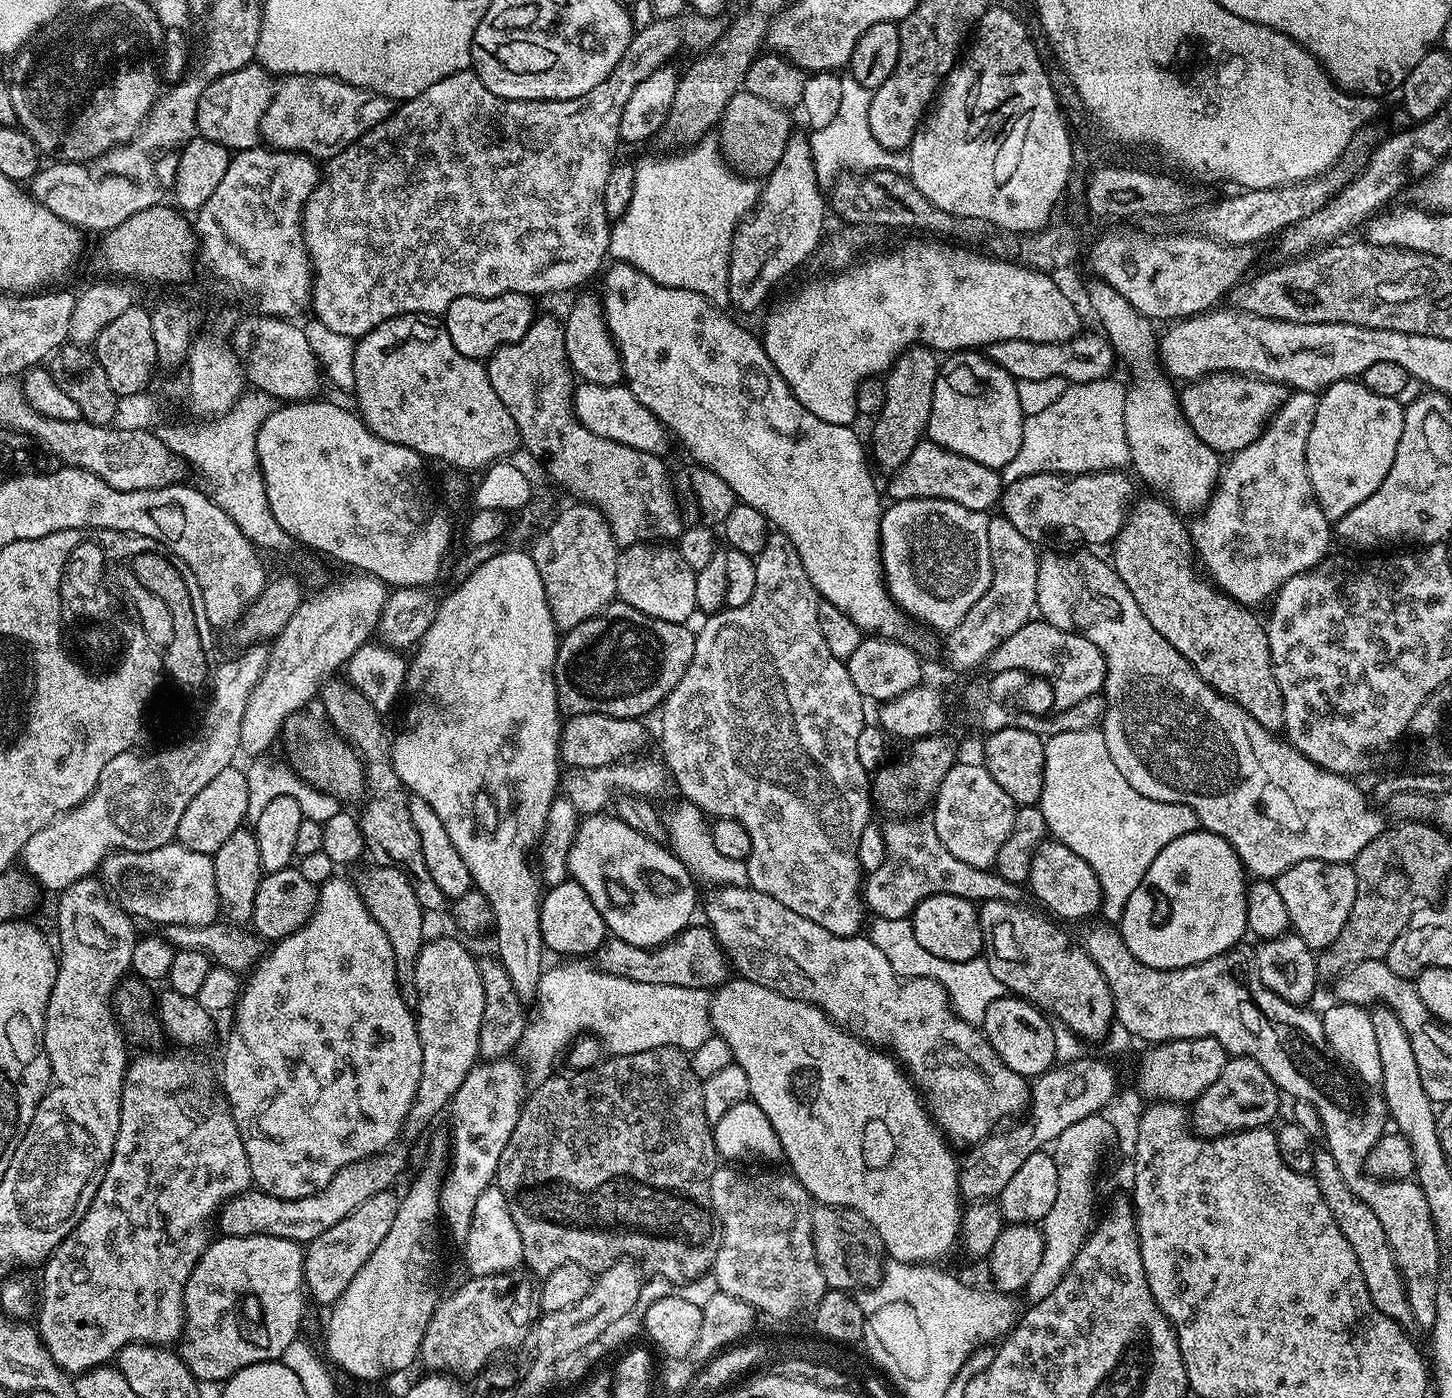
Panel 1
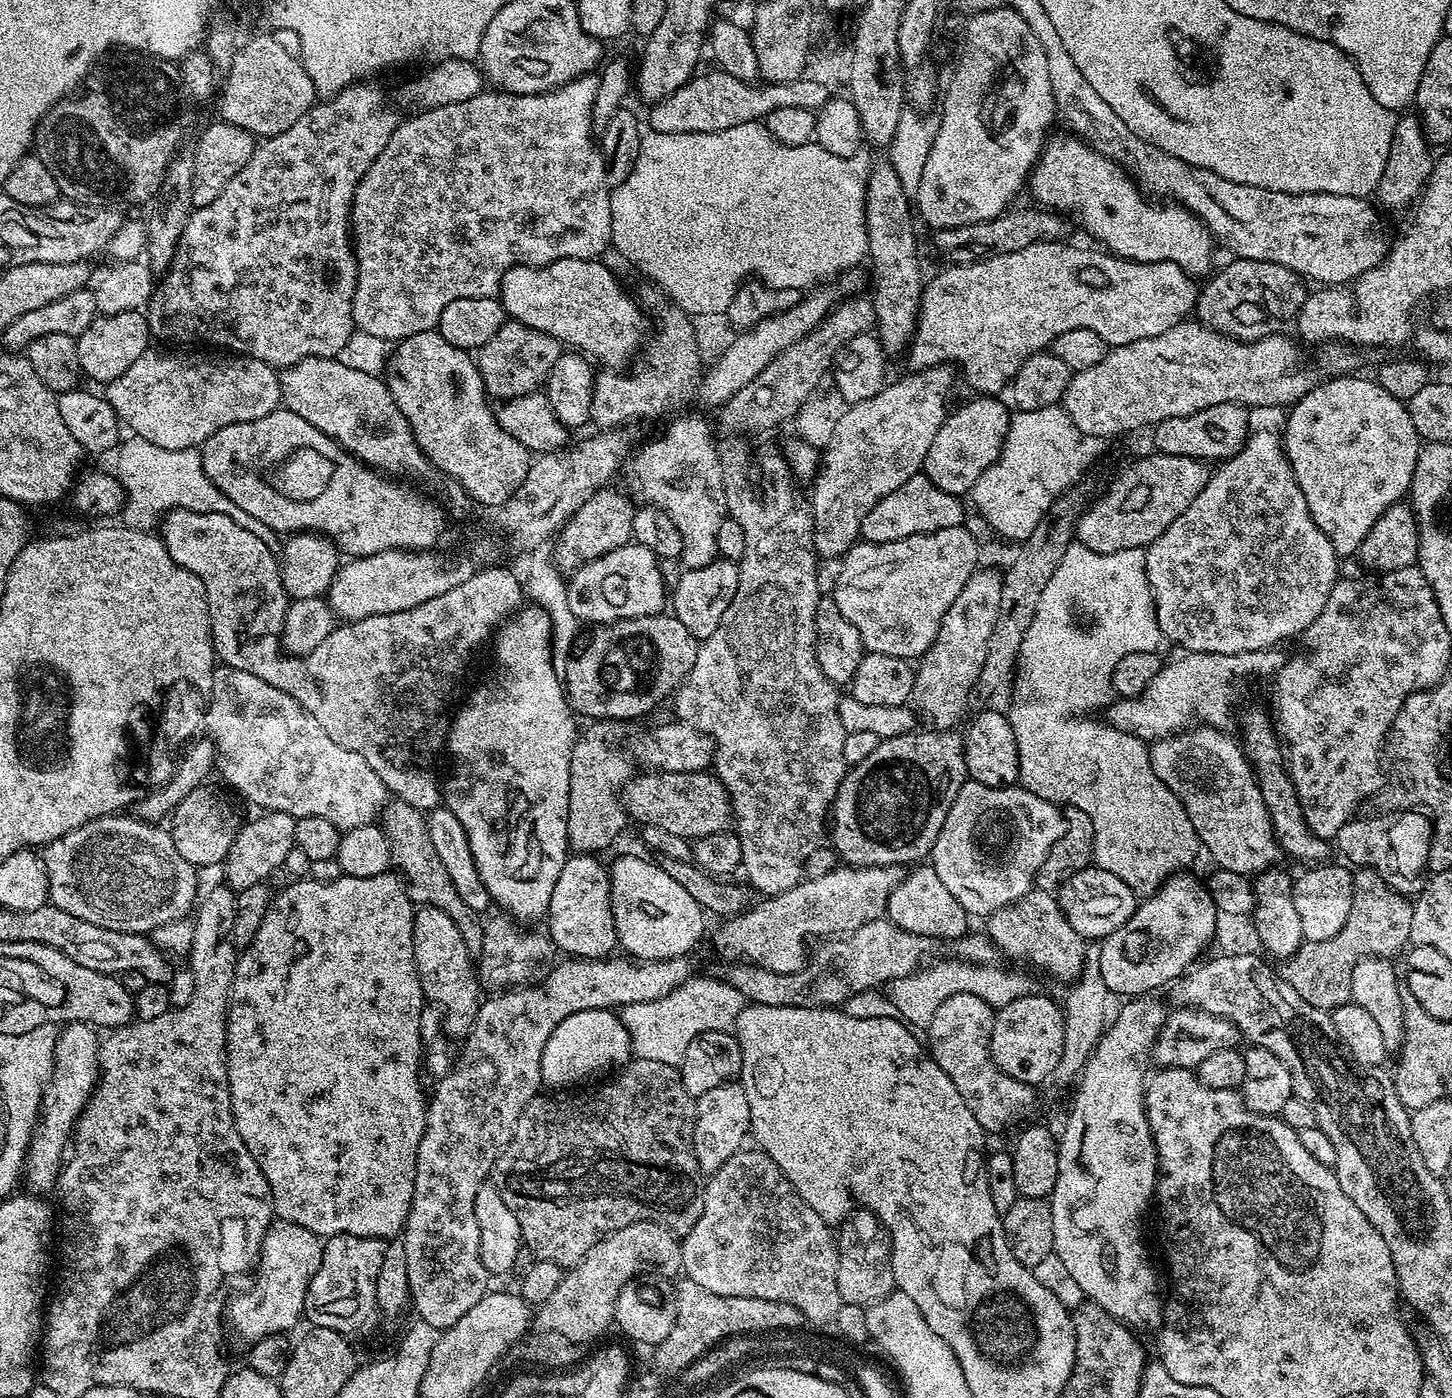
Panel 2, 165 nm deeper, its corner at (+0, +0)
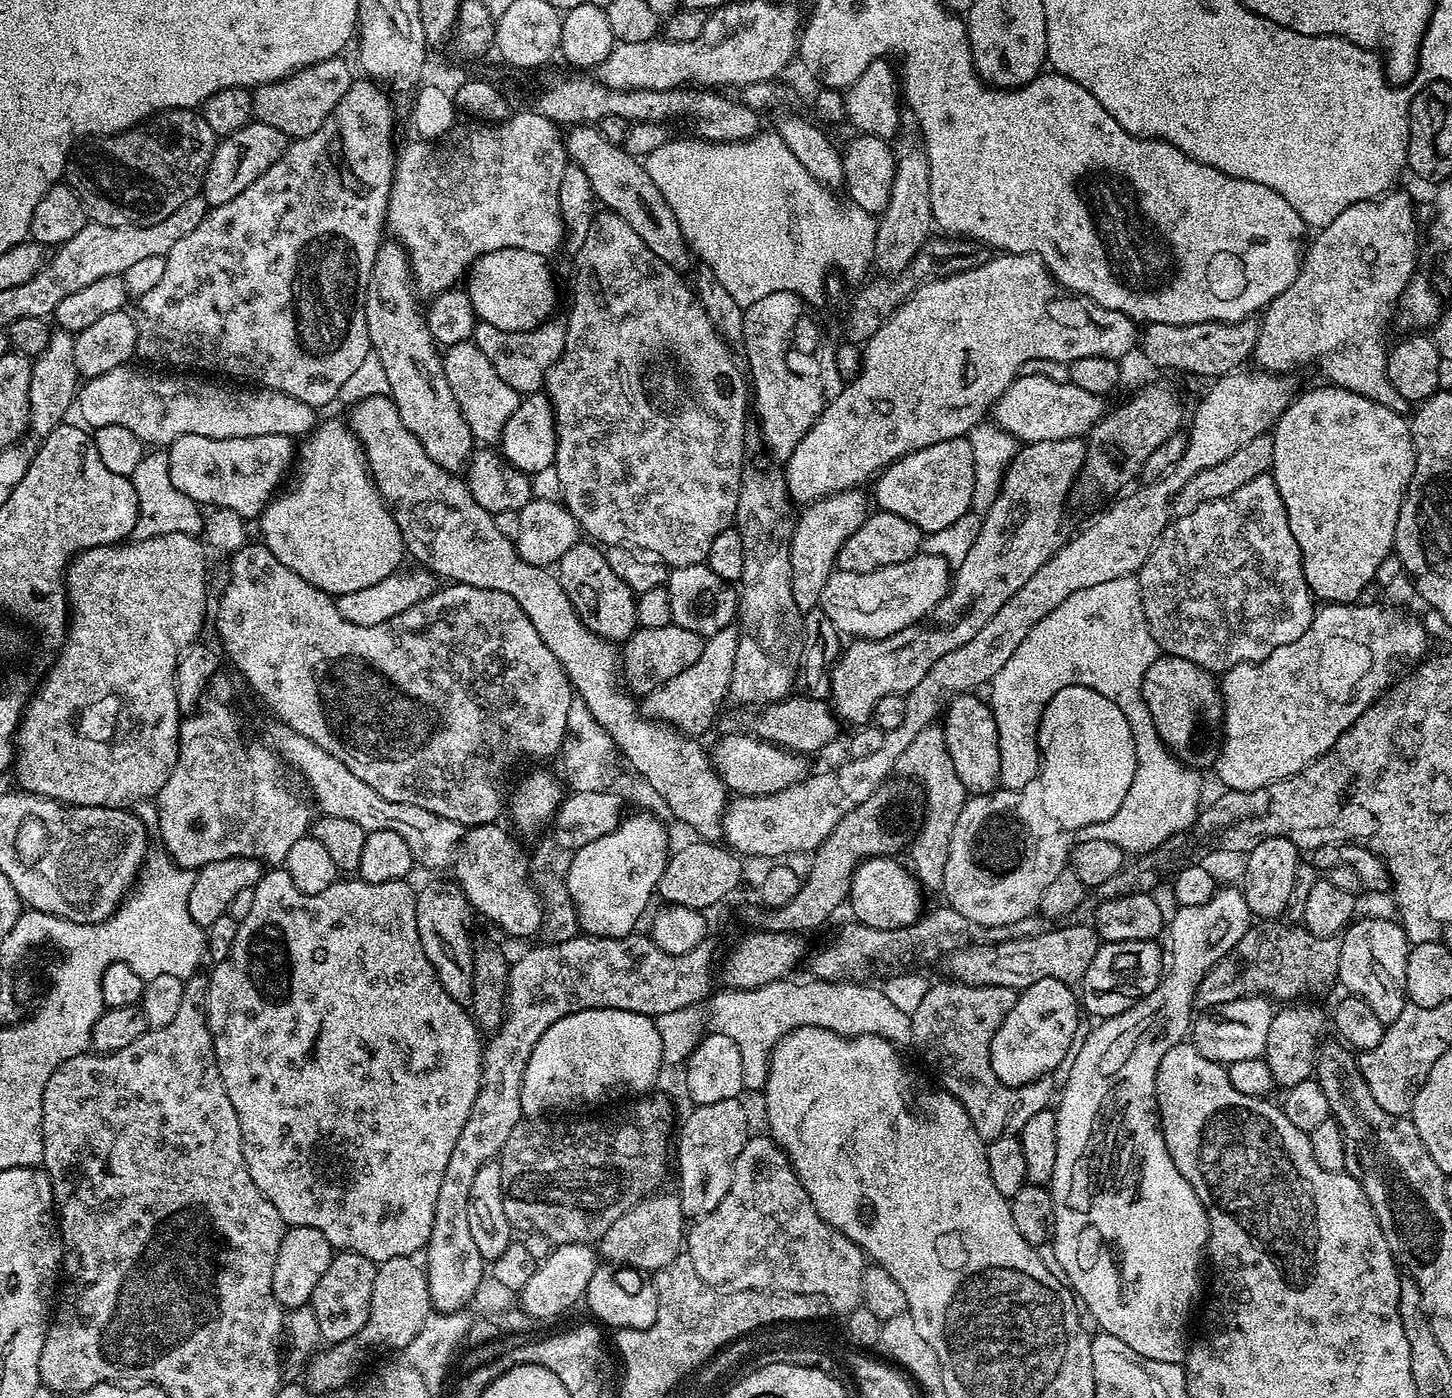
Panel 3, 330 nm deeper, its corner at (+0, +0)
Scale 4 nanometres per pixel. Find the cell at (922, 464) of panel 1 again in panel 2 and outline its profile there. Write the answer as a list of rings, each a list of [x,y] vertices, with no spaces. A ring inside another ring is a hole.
[[[917,474],[902,482],[902,486],[894,490],[894,494],[886,494],[886,498],[882,498],[882,502],[878,502],[874,510],[866,514],[864,525],[860,527],[860,534],[867,543],[881,544],[898,542],[902,538],[910,538],[923,532],[958,528],[966,520],[964,502],[961,497],[936,486],[928,476]]]

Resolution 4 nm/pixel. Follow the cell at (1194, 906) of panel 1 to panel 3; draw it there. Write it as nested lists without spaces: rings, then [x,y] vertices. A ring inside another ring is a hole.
[[[1127,940],[1126,942],[1101,943],[1090,970],[1086,970],[1082,981],[1082,1008],[1085,1013],[1093,1012],[1096,1018],[1117,1016],[1119,1012],[1155,991],[1166,968],[1166,956],[1160,953],[1156,940]]]

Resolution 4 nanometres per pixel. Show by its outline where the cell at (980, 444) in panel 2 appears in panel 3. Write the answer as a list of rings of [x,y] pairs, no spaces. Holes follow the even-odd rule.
[[[963,436],[934,442],[934,446],[907,452],[889,464],[876,482],[876,500],[880,503],[877,505],[883,511],[914,522],[924,534],[946,530],[946,526],[958,522],[972,507],[974,450],[970,450],[970,442]]]

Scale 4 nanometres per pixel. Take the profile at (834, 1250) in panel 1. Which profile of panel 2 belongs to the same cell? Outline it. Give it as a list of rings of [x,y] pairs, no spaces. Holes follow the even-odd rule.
[[[867,1210],[853,1211],[838,1228],[840,1269],[836,1285],[846,1304],[877,1304],[896,1288],[892,1273],[892,1242],[888,1232]]]

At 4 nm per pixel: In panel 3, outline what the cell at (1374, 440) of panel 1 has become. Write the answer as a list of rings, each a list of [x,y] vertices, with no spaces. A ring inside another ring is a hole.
[[[1324,387],[1328,388],[1299,393],[1271,429],[1274,454],[1270,474],[1282,494],[1313,597],[1329,604],[1351,604],[1363,597],[1368,583],[1376,579],[1378,566],[1393,555],[1398,514],[1414,474],[1416,451],[1411,423],[1401,413],[1346,388]]]

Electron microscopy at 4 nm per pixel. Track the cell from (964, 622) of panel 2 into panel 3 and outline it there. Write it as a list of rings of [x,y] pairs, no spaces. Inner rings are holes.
[[[939,723],[928,724],[914,738],[914,742],[910,742],[908,754],[900,760],[900,768],[904,769],[904,772],[920,776],[929,788],[928,822],[924,833],[921,833],[920,840],[906,848],[909,860],[907,863],[910,865],[912,875],[925,889],[943,889],[946,858],[950,854],[950,834],[954,834],[954,824],[958,822],[958,814],[962,814],[962,806],[970,793],[958,779],[958,773],[954,771],[954,762],[950,762],[950,750],[946,750],[944,730]]]

